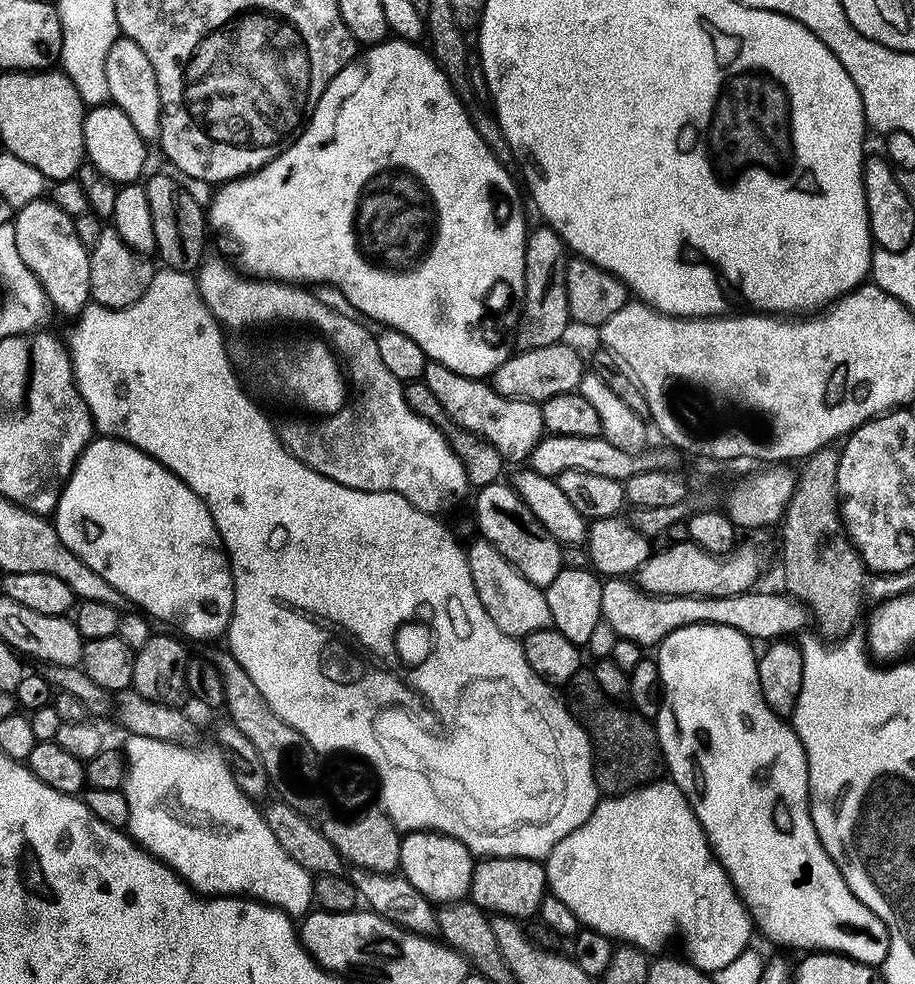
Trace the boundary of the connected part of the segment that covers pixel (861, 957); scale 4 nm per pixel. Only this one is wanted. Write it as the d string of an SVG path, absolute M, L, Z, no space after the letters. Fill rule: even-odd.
M695 624L694 626L686 626L674 630L666 639L658 646L658 663L660 665L660 687L662 689L662 699L660 701L660 713L654 718L654 727L656 729L656 737L660 740L660 755L663 763L666 765L667 775L672 783L678 785L682 790L682 794L690 802L690 806L694 810L694 814L698 818L698 822L702 826L702 830L708 839L708 845L712 847L712 854L716 857L716 861L722 865L724 871L728 873L728 881L734 886L734 890L740 896L740 901L744 904L744 909L748 911L748 915L752 918L752 923L764 936L769 936L776 944L785 944L788 948L804 948L800 950L811 950L812 952L839 952L850 957L851 960L857 960L859 964L869 966L883 965L886 954L888 953L888 931L886 930L886 922L882 922L882 918L878 918L878 914L874 914L874 910L870 910L870 906L866 906L862 902L858 902L856 895L850 890L850 886L846 886L846 878L842 878L842 874L838 870L838 866L830 858L830 854L826 854L826 850L822 846L822 838L818 838L818 830L814 830L814 822L812 821L812 808L808 805L808 763L806 762L806 750L802 750L802 742L798 738L798 734L791 726L791 723L785 717L774 714L774 710L770 710L770 706L766 706L766 698L762 698L762 690L758 686L758 670L756 669L757 653L754 651L753 641L742 635L738 630L727 628L726 626L718 626L717 624Z

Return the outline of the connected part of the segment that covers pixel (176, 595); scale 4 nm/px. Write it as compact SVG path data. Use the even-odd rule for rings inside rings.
M93 439L92 443L85 446L84 453L80 455L76 468L72 471L72 477L64 485L54 513L54 523L56 533L62 538L62 542L66 542L66 546L75 556L82 558L82 562L86 562L86 566L90 566L90 570L94 570L94 574L102 574L102 578L106 578L106 582L110 582L110 586L114 586L114 590L118 590L128 599L129 605L135 606L141 613L151 617L153 621L165 620L166 623L173 624L177 628L173 629L177 633L183 634L189 641L212 640L215 636L223 637L227 633L234 606L232 565L228 562L228 553L224 551L224 543L214 526L214 518L203 498L194 494L194 490L190 490L190 486L186 486L186 482L182 482L182 478L178 478L169 468L162 466L154 458L150 458L150 454L138 450L133 444L126 443L125 440Z

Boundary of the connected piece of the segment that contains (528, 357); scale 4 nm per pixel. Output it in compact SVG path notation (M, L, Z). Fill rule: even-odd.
M568 342L538 346L534 350L516 350L505 355L504 360L492 371L490 383L498 394L506 398L518 398L543 405L544 401L558 394L575 392L580 387L586 365L584 360L568 345Z

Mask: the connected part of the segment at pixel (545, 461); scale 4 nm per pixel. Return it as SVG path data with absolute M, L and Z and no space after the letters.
M548 434L538 442L538 446L534 446L530 457L530 468L531 471L553 478L562 475L566 470L586 470L586 474L602 474L602 478L614 478L623 482L639 472L673 467L671 451L668 453L660 448L651 448L642 452L627 452L604 439L603 435L582 438Z

